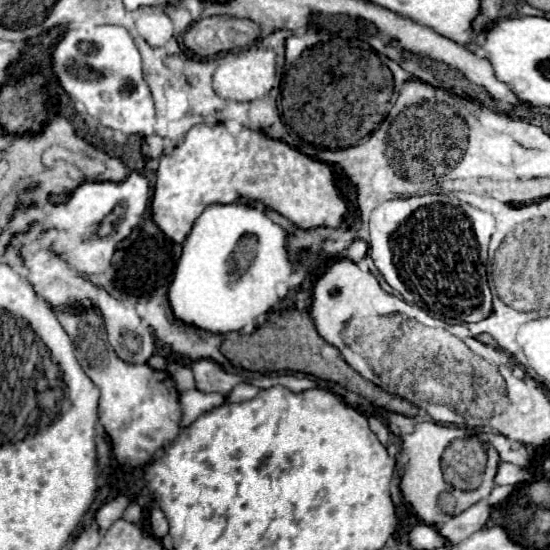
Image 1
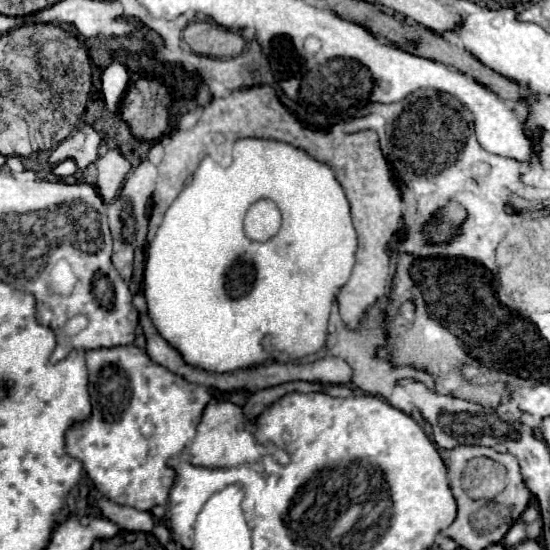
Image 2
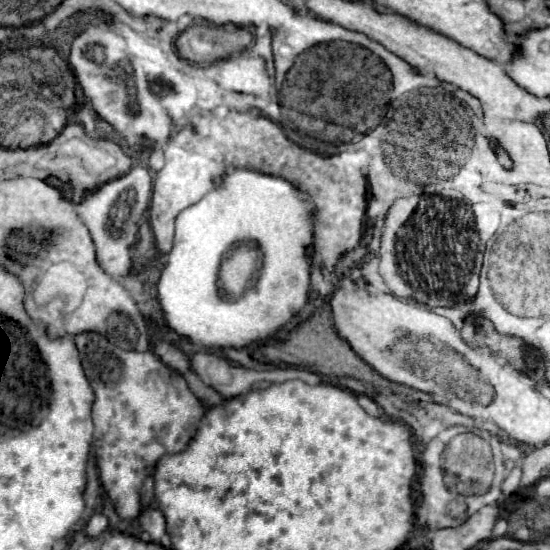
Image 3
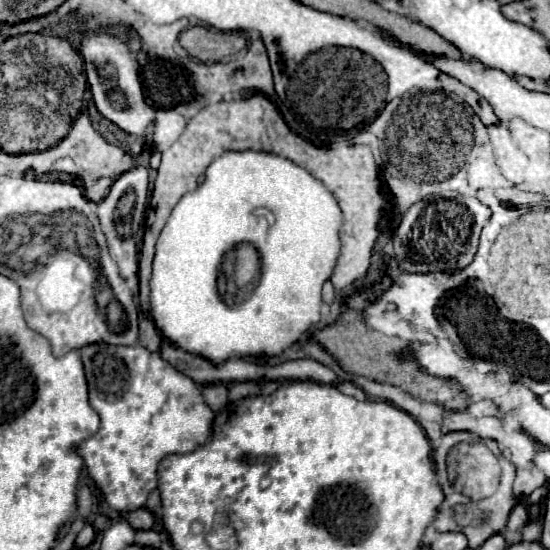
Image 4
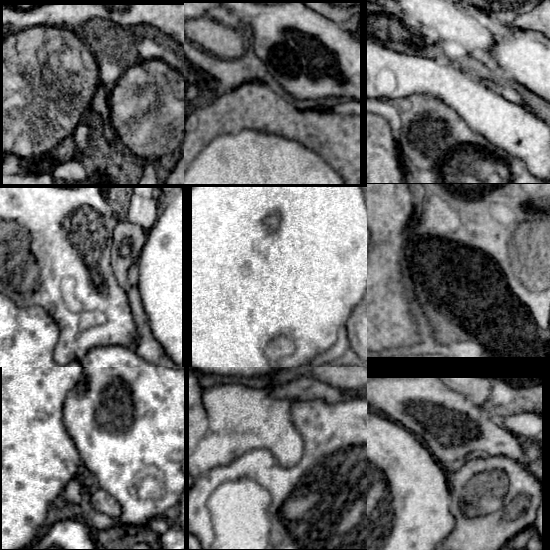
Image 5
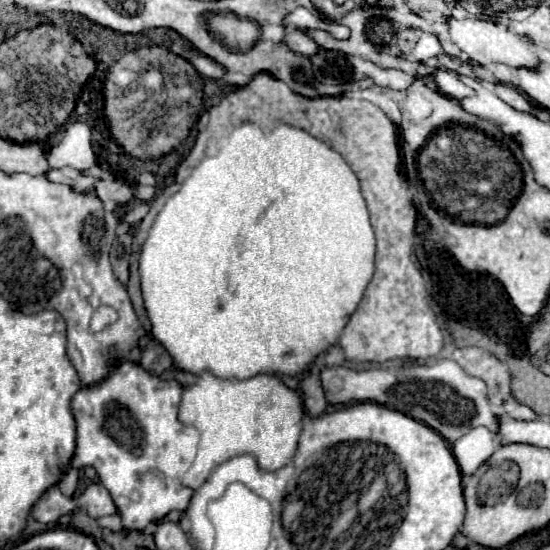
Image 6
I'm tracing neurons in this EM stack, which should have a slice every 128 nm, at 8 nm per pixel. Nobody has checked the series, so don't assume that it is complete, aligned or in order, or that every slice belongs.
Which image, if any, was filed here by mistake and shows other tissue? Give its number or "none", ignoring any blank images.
none

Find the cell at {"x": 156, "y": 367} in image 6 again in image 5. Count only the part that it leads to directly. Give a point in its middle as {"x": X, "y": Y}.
{"x": 148, "y": 349}

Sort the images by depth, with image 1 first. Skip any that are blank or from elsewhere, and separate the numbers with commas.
1, 3, 4, 2, 5, 6

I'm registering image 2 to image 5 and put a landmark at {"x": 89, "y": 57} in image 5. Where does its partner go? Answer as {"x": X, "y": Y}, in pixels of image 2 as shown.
{"x": 86, "y": 53}

